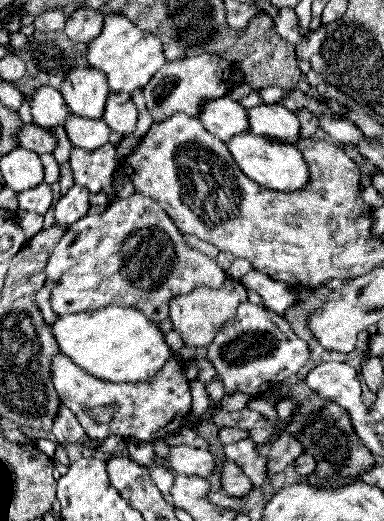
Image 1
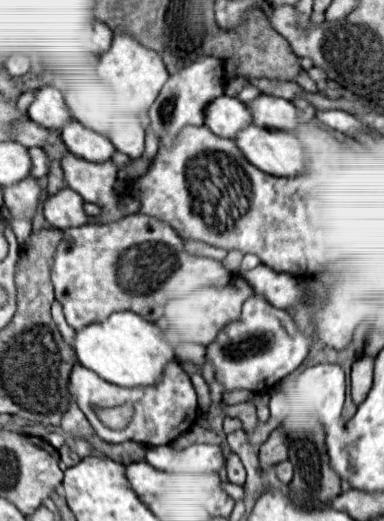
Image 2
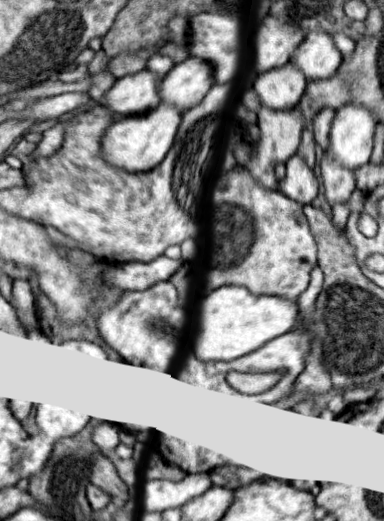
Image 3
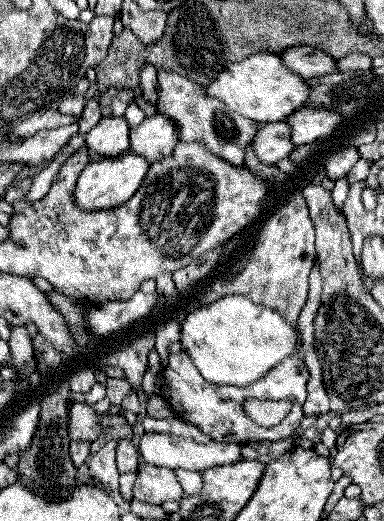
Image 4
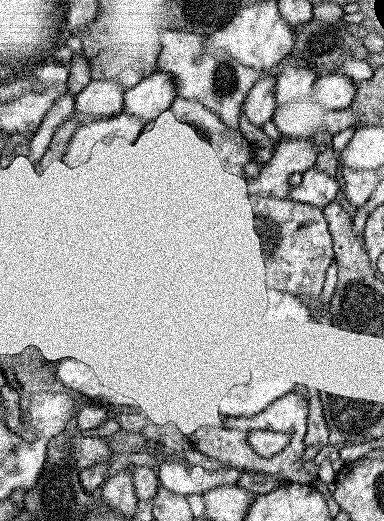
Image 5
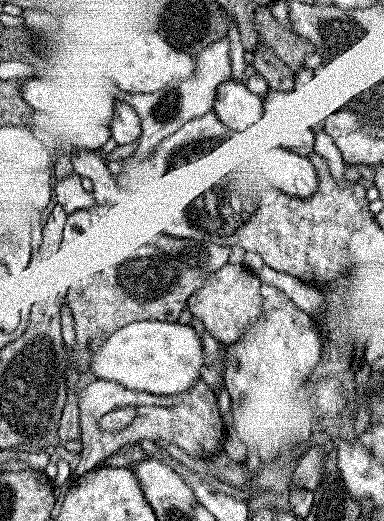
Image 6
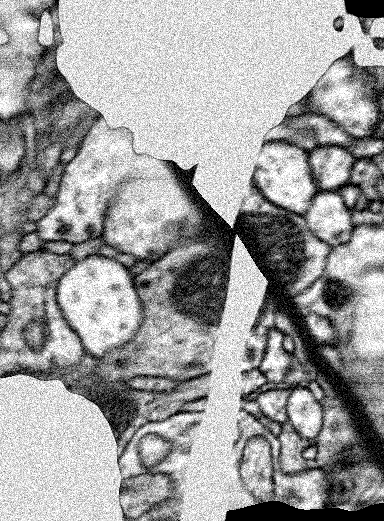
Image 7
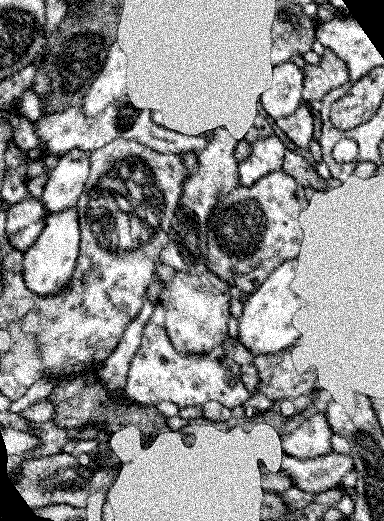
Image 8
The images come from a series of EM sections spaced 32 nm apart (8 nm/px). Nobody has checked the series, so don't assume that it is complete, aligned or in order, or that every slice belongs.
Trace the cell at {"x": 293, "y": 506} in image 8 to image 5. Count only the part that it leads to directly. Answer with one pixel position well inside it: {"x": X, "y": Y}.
{"x": 144, "y": 514}

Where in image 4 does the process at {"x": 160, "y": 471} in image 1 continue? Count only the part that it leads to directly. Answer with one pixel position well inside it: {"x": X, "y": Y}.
{"x": 191, "y": 480}

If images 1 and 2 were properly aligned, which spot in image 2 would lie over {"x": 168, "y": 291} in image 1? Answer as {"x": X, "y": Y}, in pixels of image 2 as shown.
{"x": 163, "y": 294}

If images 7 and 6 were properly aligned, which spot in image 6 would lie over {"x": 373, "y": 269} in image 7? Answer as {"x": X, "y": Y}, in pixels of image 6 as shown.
{"x": 196, "y": 66}

